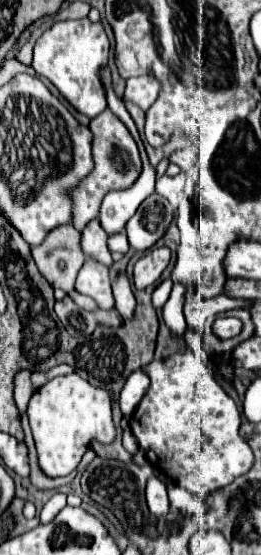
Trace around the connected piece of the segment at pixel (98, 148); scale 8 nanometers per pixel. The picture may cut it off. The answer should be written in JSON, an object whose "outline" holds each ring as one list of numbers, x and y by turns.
{"outline":[[109,109,99,113,95,119,91,119,89,129,93,131,93,159,95,159,95,169,91,175,81,181,81,187,73,193,73,227,83,231,83,227,97,217,97,211,101,209,101,199,113,191,113,189,127,189,135,183,135,179,141,173,141,159,137,145,127,131,127,127,119,121,117,115,113,115]]}

